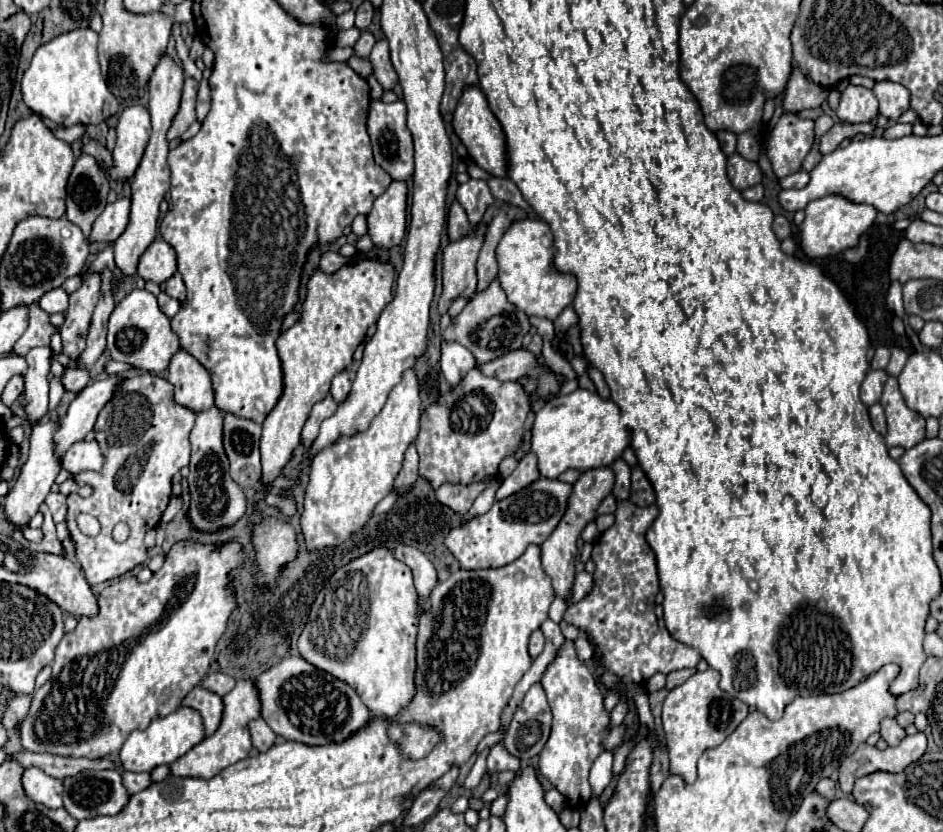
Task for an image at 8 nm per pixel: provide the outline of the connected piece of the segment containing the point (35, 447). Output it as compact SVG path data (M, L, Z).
M51 419L51 421L41 421L33 427L31 433L31 447L29 447L29 457L27 461L19 467L19 475L15 479L13 489L9 489L9 493L3 499L3 511L5 511L5 519L7 523L11 523L13 527L25 527L31 517L37 513L39 505L45 501L51 485L55 483L57 473L61 471L61 457L57 457L55 453L55 429L59 429L59 419Z

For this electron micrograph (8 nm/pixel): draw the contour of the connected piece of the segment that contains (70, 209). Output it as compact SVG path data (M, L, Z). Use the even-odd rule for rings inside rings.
M83 155L75 161L75 167L67 185L67 219L75 223L83 235L89 237L95 217L105 209L109 193L107 173L97 165L97 159Z

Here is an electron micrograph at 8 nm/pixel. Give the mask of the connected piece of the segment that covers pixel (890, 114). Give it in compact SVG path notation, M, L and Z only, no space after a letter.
M879 81L873 87L873 93L879 101L879 113L891 121L897 121L903 111L909 109L909 91L895 81Z

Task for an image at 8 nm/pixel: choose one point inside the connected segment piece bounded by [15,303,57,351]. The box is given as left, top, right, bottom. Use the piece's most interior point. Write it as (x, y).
(38, 334)

